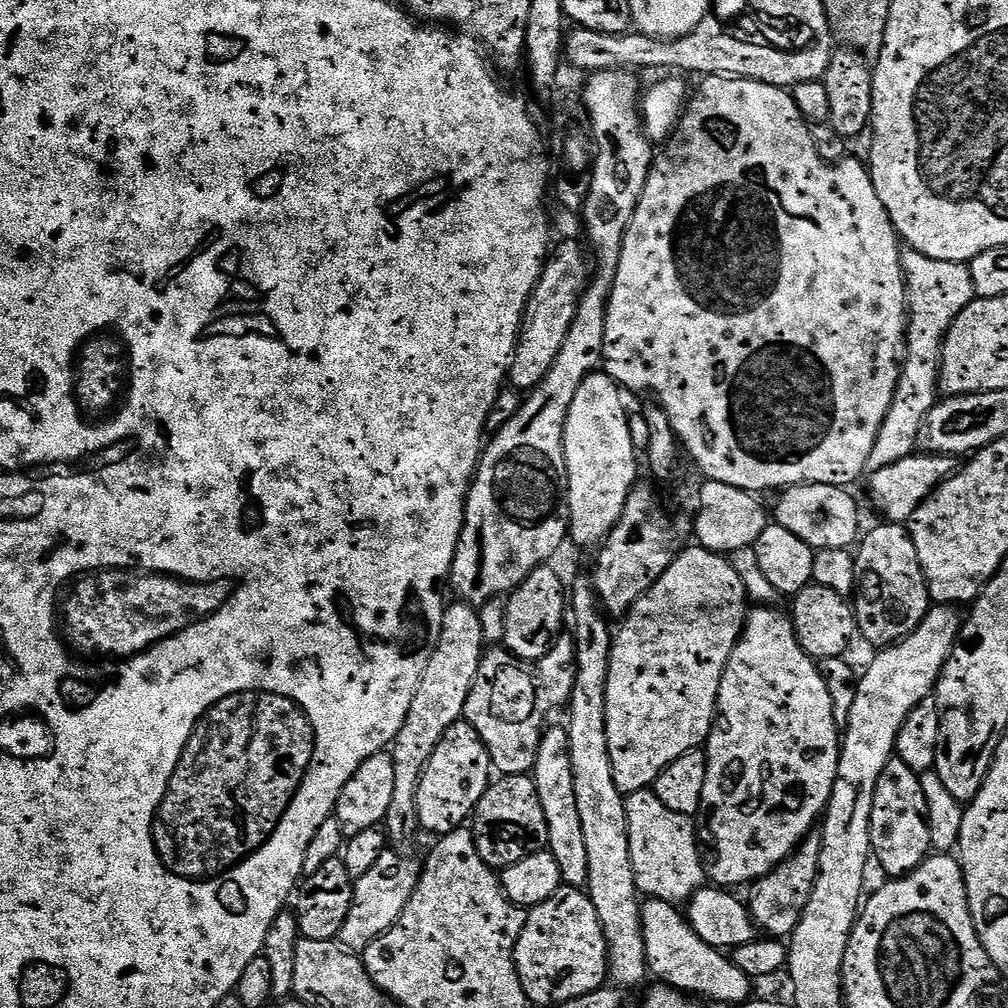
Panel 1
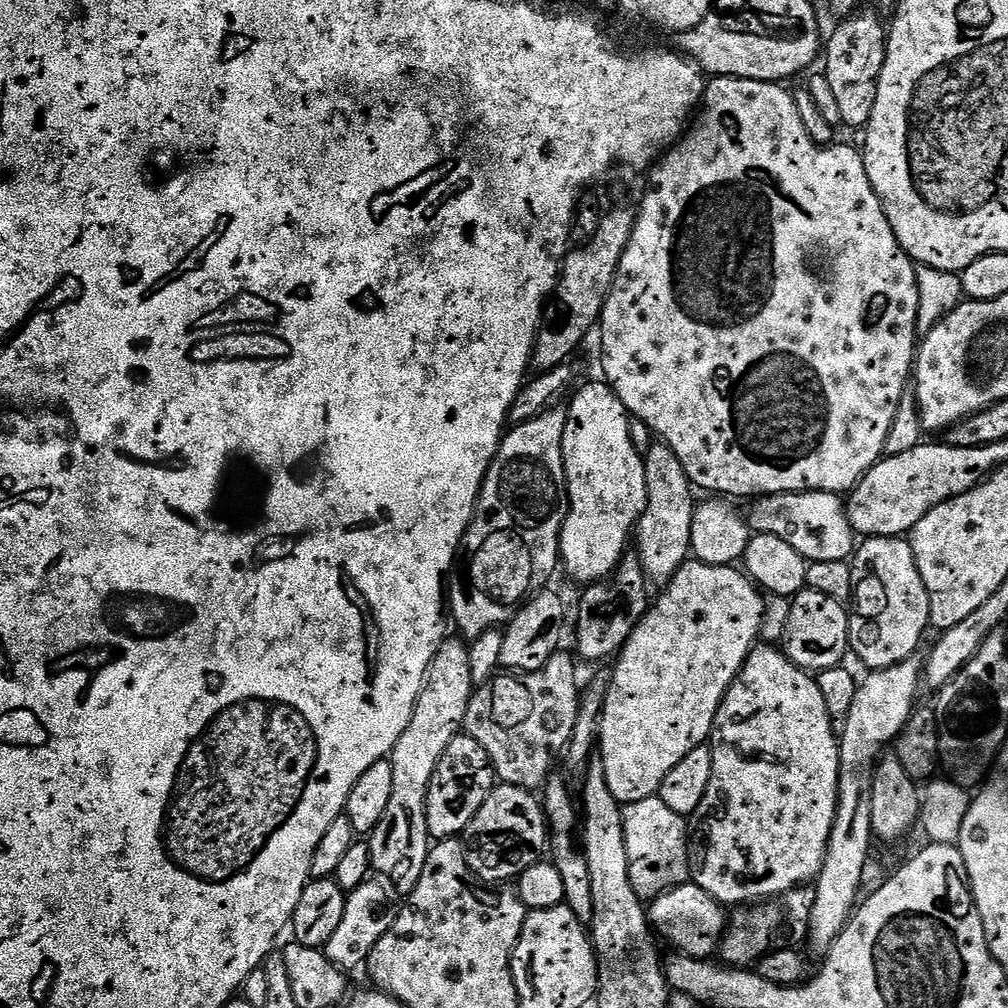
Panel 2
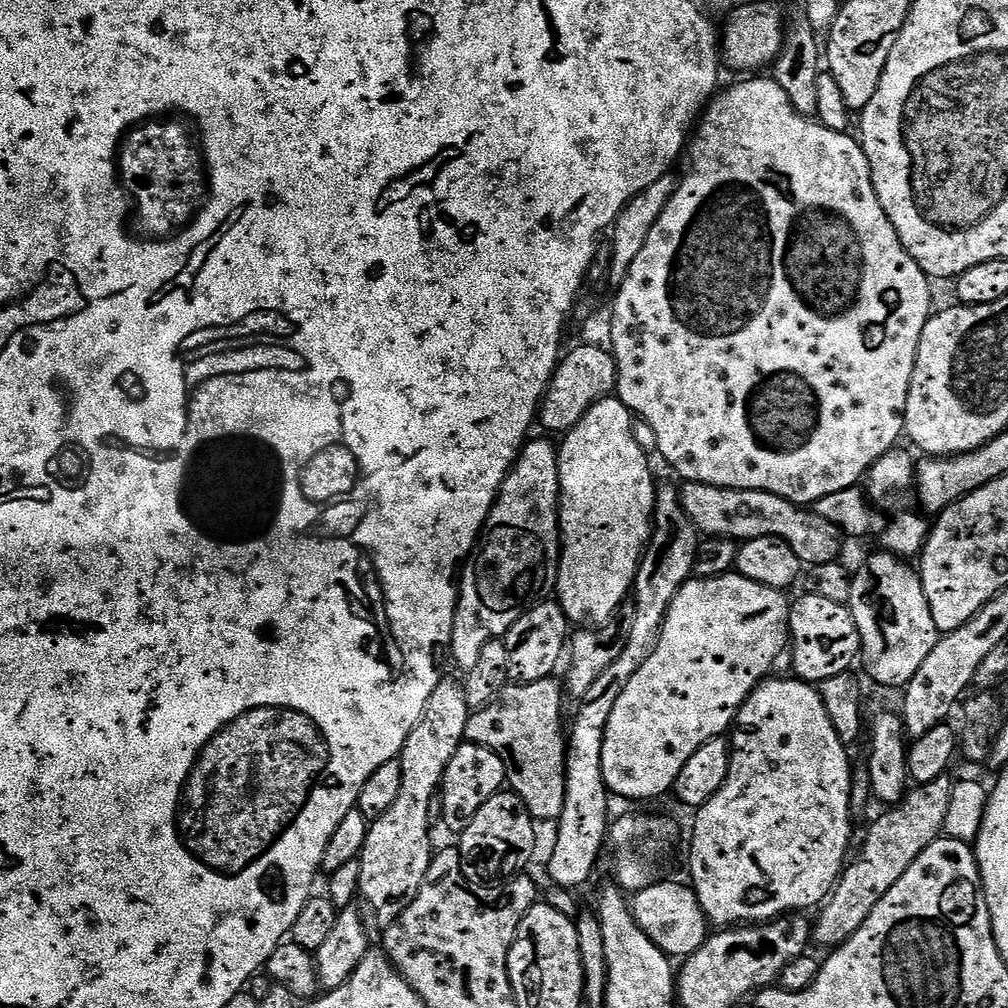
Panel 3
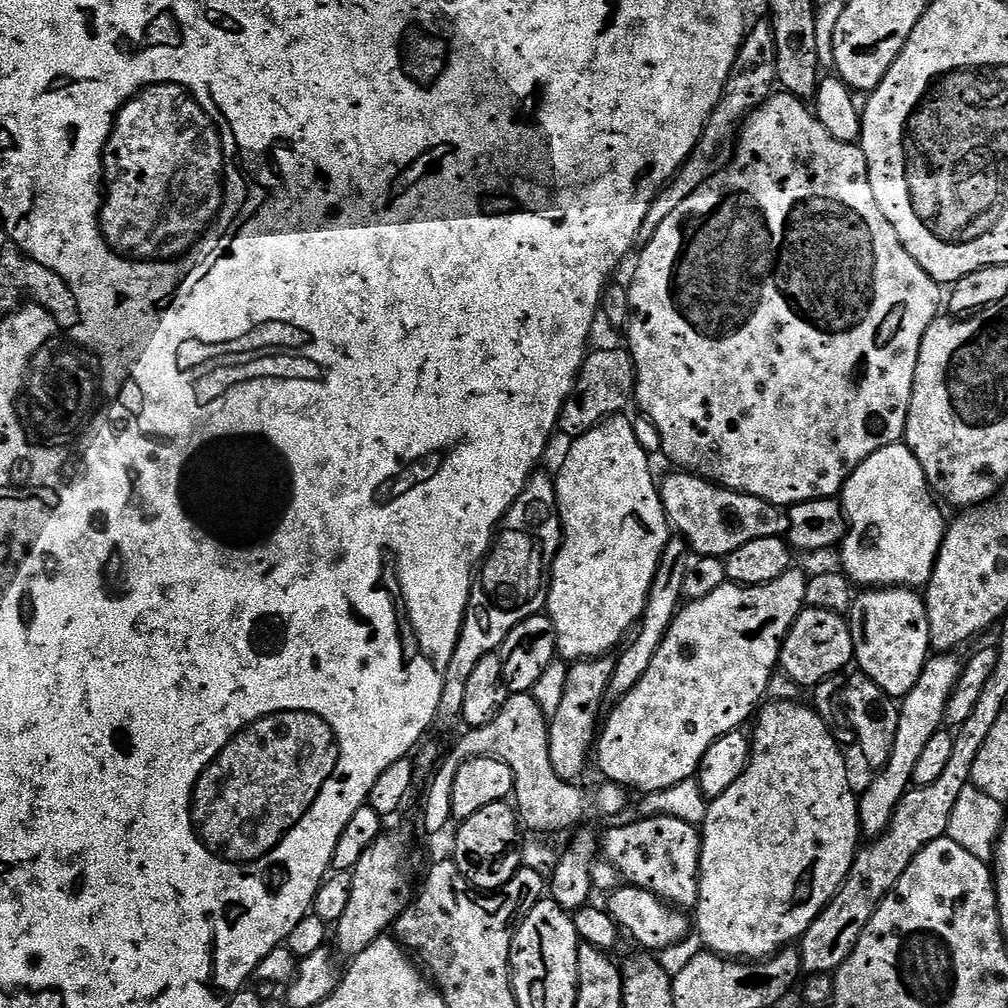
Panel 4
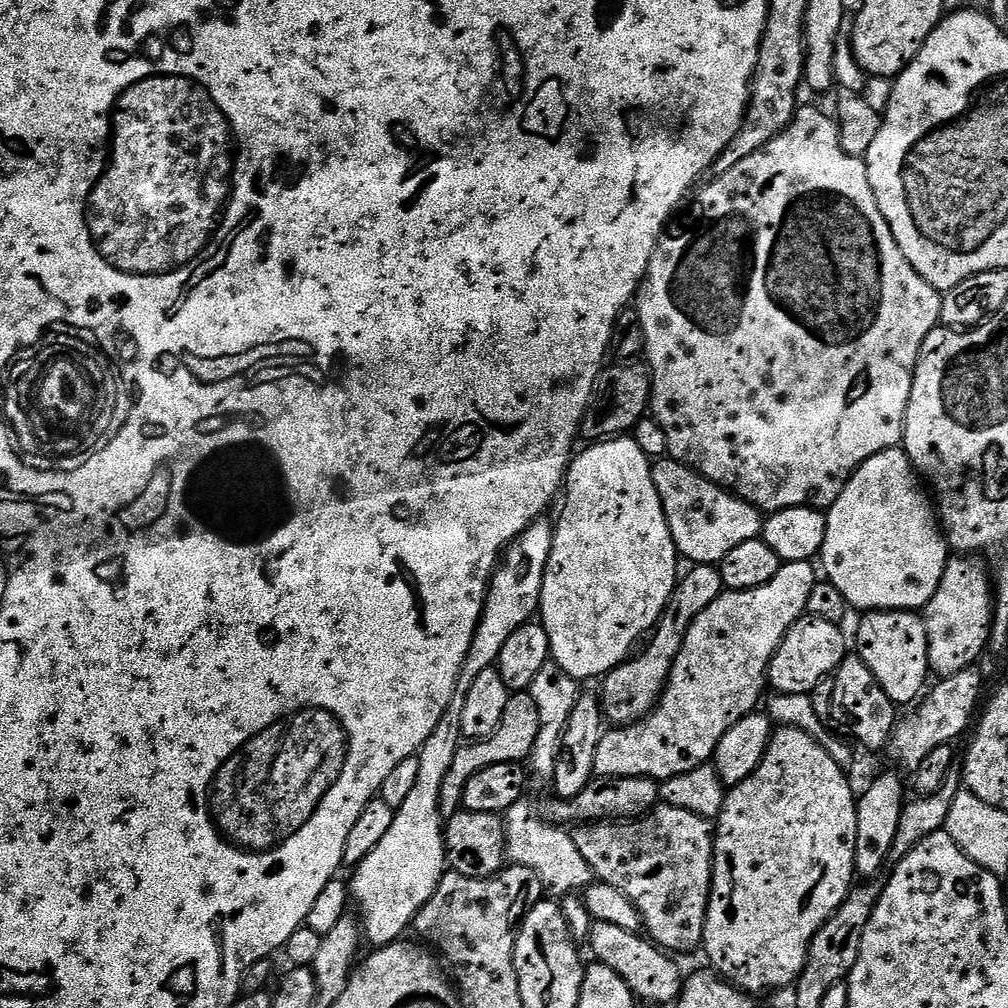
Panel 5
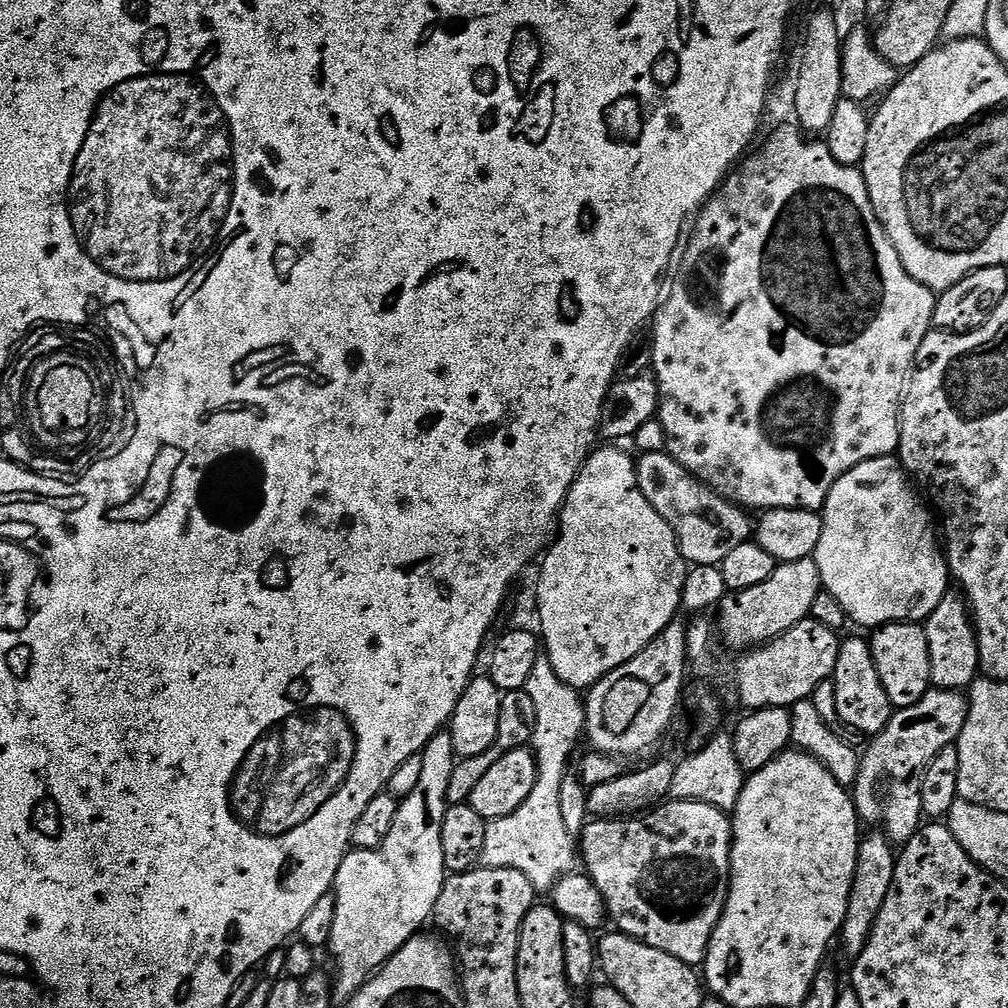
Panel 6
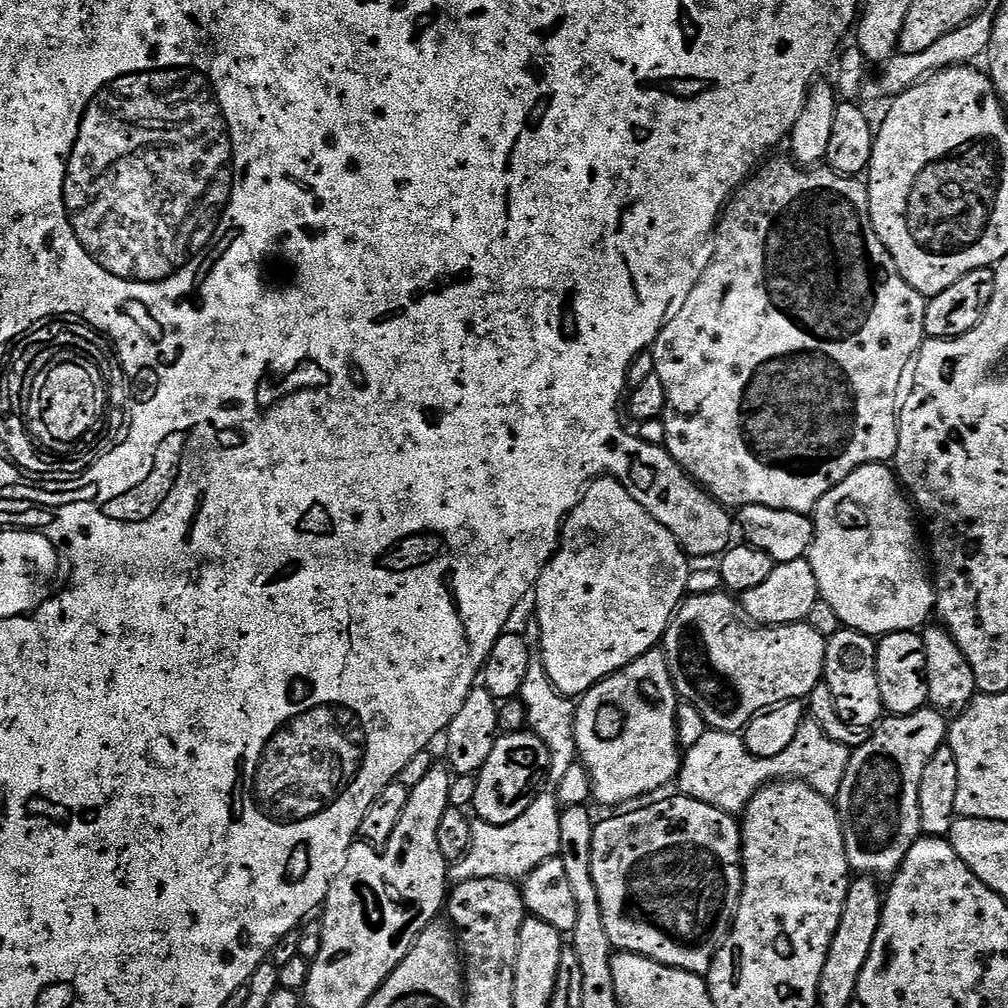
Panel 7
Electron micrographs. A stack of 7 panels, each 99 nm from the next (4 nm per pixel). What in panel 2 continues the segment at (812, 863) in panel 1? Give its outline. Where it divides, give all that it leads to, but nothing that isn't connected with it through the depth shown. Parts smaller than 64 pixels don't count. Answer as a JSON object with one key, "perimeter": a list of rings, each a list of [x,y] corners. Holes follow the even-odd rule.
{"perimeter":[[[811,887],[791,888],[780,896],[763,902],[753,902],[740,906],[731,913],[726,924],[726,931],[718,949],[718,956],[725,965],[748,968],[759,965],[760,959],[766,954],[777,952],[783,948],[799,949],[803,940],[810,936],[810,914],[812,903],[816,897]]]}

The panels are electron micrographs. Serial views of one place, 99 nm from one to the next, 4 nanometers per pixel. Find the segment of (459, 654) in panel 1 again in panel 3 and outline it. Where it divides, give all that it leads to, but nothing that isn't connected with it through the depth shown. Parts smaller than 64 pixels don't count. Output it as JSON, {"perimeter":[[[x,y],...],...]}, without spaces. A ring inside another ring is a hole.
{"perimeter":[[[441,679],[440,685],[430,694],[422,718],[414,726],[410,738],[406,738],[400,751],[399,762],[402,766],[402,786],[398,798],[386,814],[371,821],[366,842],[358,857],[360,862],[359,899],[372,904],[376,916],[384,926],[397,920],[414,902],[426,870],[434,855],[432,848],[432,820],[428,811],[433,811],[440,785],[444,783],[446,766],[450,758],[466,740],[466,726],[470,709],[466,702],[463,683],[458,679]]]}

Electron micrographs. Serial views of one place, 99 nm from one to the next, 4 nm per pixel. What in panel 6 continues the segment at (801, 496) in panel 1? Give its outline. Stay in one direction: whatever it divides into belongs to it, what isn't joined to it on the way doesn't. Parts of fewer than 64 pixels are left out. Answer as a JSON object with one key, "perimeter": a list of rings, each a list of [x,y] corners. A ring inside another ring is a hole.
{"perimeter":[[[667,451],[646,453],[636,460],[636,477],[642,494],[666,518],[666,522],[674,530],[676,540],[680,543],[680,552],[689,565],[714,564],[721,565],[737,546],[749,543],[754,532],[754,524],[747,520],[745,509],[725,500],[711,488],[701,484],[691,472],[673,460]]]}

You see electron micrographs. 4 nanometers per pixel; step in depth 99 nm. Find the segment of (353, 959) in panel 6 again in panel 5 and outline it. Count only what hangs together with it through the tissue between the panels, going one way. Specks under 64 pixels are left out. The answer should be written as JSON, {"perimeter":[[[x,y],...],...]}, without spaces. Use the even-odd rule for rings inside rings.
{"perimeter":[[[544,518],[534,521],[517,540],[512,541],[493,571],[488,597],[484,600],[484,612],[470,642],[450,706],[446,706],[438,726],[434,726],[434,734],[426,738],[418,753],[420,761],[414,790],[410,790],[406,802],[396,809],[394,826],[390,826],[386,838],[382,838],[382,842],[378,842],[378,846],[374,846],[374,850],[370,850],[370,854],[366,854],[364,861],[351,873],[350,896],[355,907],[356,904],[360,907],[358,920],[362,925],[363,939],[367,943],[369,940],[372,946],[394,944],[401,939],[444,877],[445,821],[440,814],[440,791],[442,778],[446,778],[446,770],[450,770],[450,762],[454,762],[454,754],[462,743],[462,706],[466,703],[466,694],[470,694],[474,678],[499,661],[506,638],[537,615],[554,531],[553,525],[548,525],[546,521]]]}

